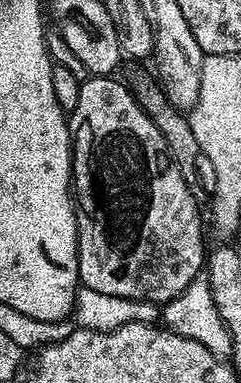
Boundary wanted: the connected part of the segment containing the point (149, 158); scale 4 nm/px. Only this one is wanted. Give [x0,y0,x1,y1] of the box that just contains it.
[69,76,205,303]

